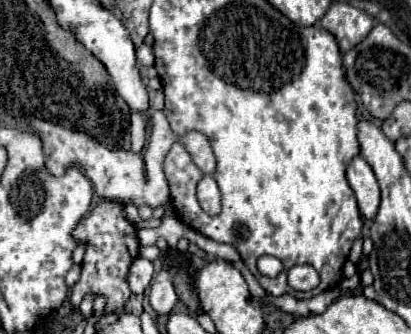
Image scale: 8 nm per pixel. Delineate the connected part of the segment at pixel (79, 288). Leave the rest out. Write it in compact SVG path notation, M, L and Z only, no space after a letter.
M104 199L98 203L88 215L84 215L74 227L74 239L86 247L80 279L74 283L70 291L70 303L74 307L80 305L82 297L92 293L94 297L106 297L104 313L122 313L128 297L132 295L128 287L128 271L132 261L138 257L140 241L136 235L136 225L132 225L126 217L126 209L118 201Z

